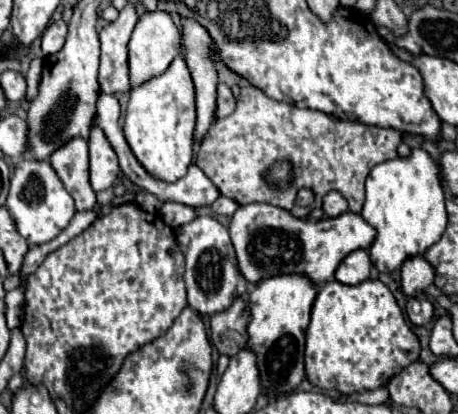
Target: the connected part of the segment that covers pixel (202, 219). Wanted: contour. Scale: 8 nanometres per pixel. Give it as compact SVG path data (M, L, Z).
M199 215L191 223L177 229L177 245L185 257L185 289L189 307L201 315L213 315L225 311L237 297L247 293L247 279L241 275L229 229L209 215Z

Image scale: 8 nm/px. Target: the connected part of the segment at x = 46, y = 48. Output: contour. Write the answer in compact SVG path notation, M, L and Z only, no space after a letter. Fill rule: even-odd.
M53 21L45 29L43 39L41 39L43 55L53 55L53 53L61 51L65 45L65 39L67 39L67 23L65 21Z

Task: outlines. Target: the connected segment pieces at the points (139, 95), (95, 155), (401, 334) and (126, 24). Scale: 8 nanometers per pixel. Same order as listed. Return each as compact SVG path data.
M175 57L165 73L131 89L125 111L125 137L139 163L163 181L177 181L187 173L193 155L195 87L183 57Z
M93 125L93 133L89 137L89 159L91 159L91 187L95 191L105 191L113 187L119 177L119 163L117 155L111 149L105 133Z
M329 281L319 289L313 303L311 323L307 329L305 347L305 373L311 385L321 389L335 389L341 395L349 395L363 389L377 389L389 383L391 377L401 373L405 367L419 359L419 339L409 329L393 293L381 281L363 281L359 285L343 285L339 281Z
M127 3L117 21L103 27L101 39L101 65L99 65L99 85L101 93L117 95L131 89L129 67L127 67L127 43L131 31L137 23L137 11L133 3Z

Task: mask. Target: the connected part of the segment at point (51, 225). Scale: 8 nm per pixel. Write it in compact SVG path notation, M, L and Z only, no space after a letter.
M21 159L17 163L15 175L11 179L7 207L15 219L17 231L25 237L29 247L55 239L69 225L69 221L75 215L73 197L63 187L61 179L57 177L57 173L49 165L49 161L33 161L33 159Z

